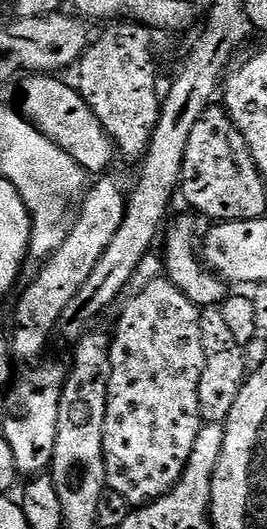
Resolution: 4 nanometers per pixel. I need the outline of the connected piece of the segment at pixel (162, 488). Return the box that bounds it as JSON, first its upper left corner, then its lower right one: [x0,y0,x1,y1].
[102,277,204,505]

